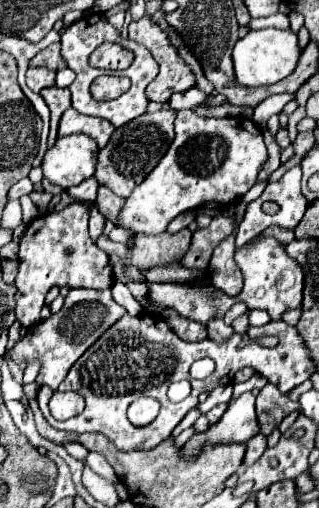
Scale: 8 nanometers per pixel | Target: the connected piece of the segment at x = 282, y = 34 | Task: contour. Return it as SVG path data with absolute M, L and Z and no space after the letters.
M278 29L248 31L248 35L238 39L234 47L236 79L240 85L246 85L246 87L274 85L286 79L296 69L300 55L302 55L302 49L298 47L298 37L292 31L278 31Z

